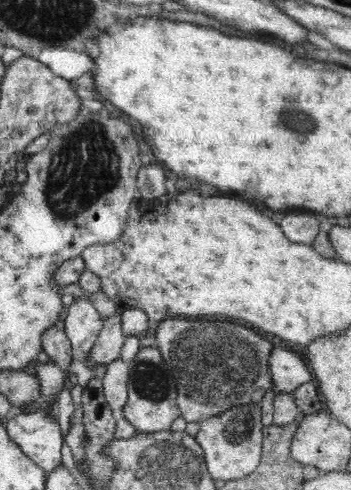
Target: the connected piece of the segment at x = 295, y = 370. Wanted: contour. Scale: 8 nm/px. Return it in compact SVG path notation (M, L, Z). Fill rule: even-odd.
M275 342L266 359L266 367L271 372L270 385L261 401L261 422L263 427L272 425L274 413L272 402L280 391L291 393L294 389L315 379L310 374L306 362L280 342Z

